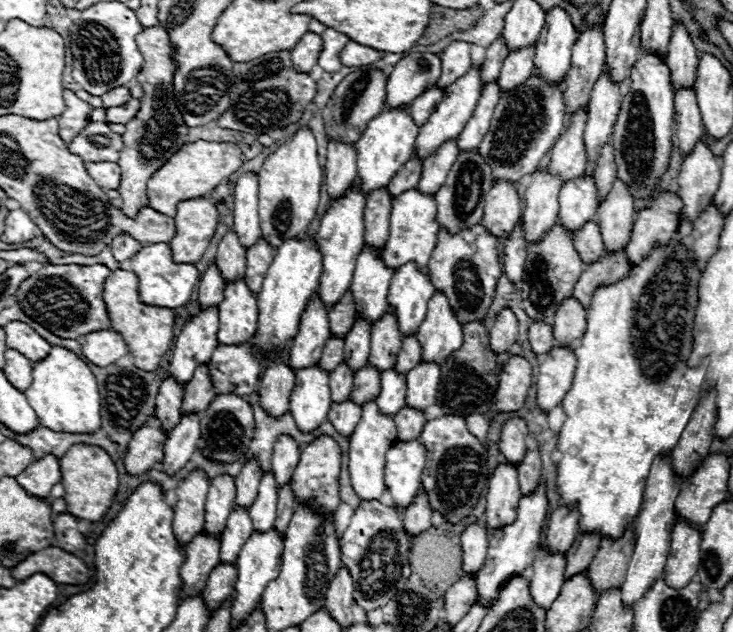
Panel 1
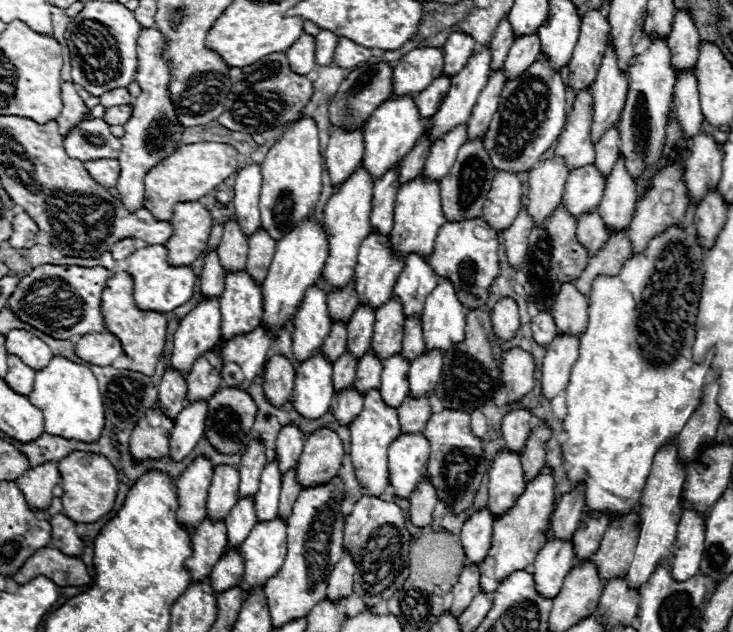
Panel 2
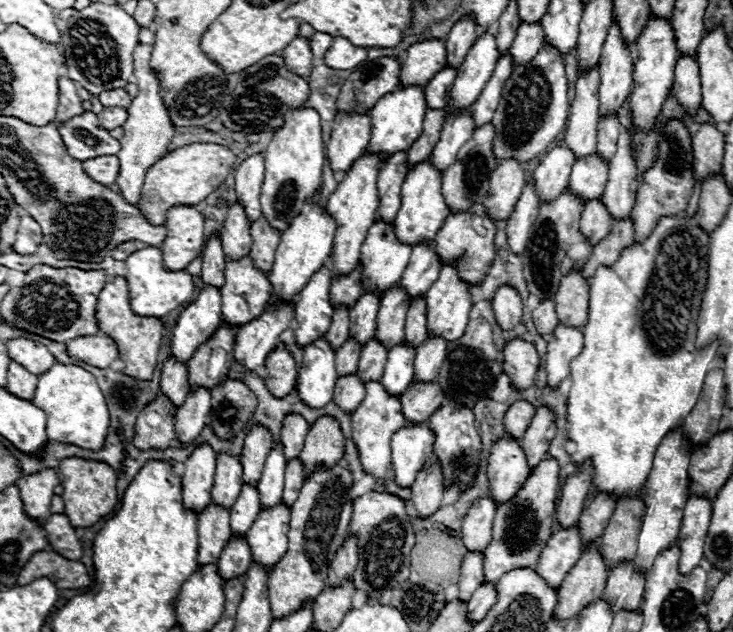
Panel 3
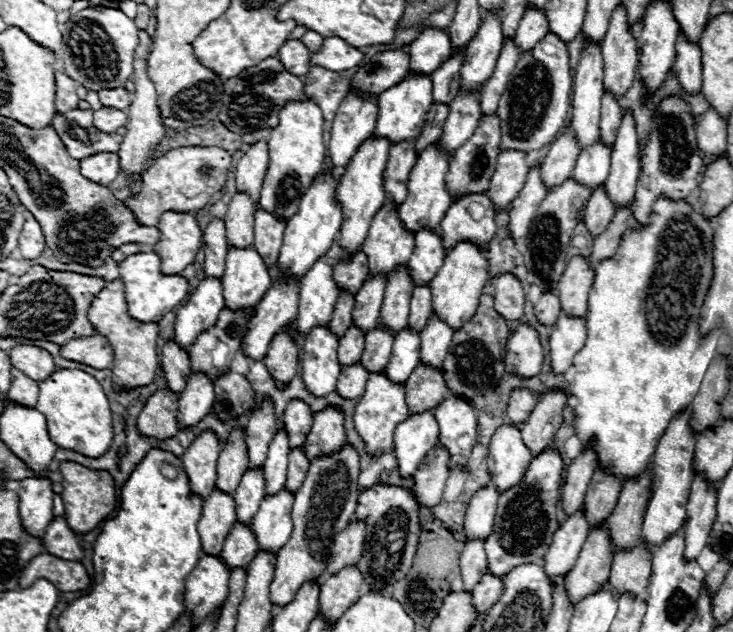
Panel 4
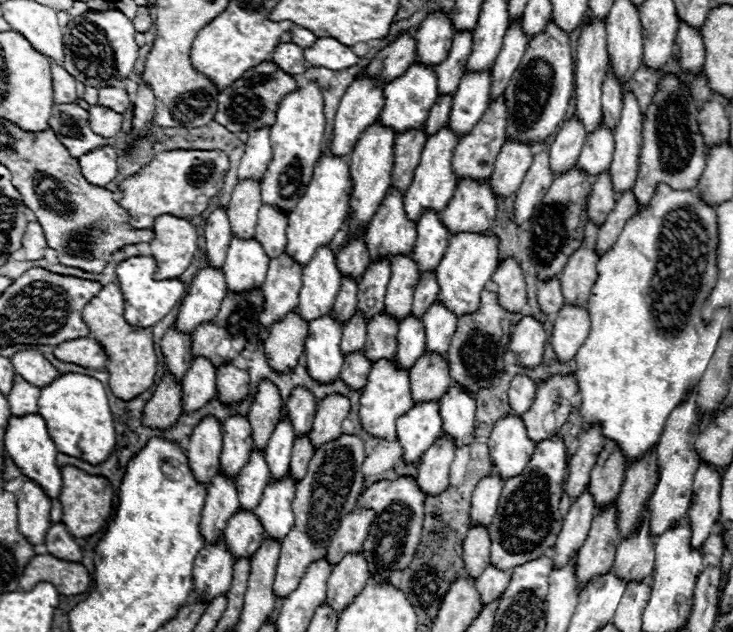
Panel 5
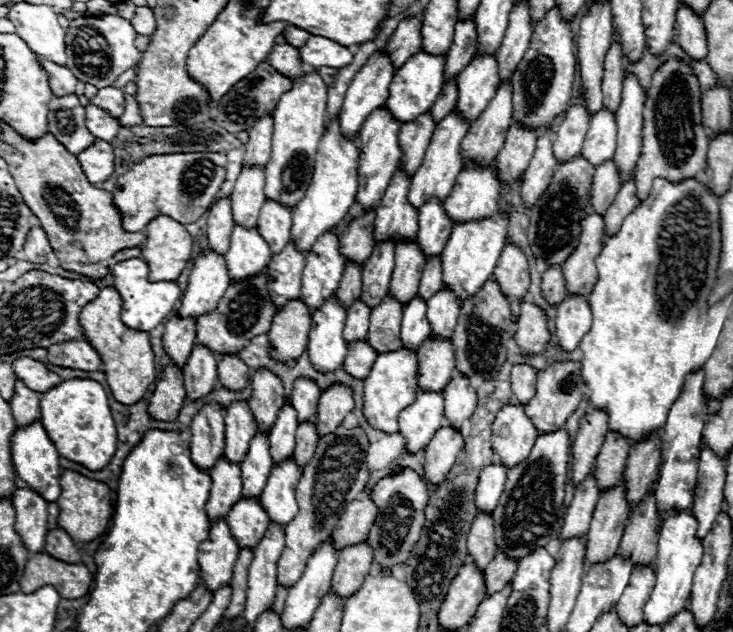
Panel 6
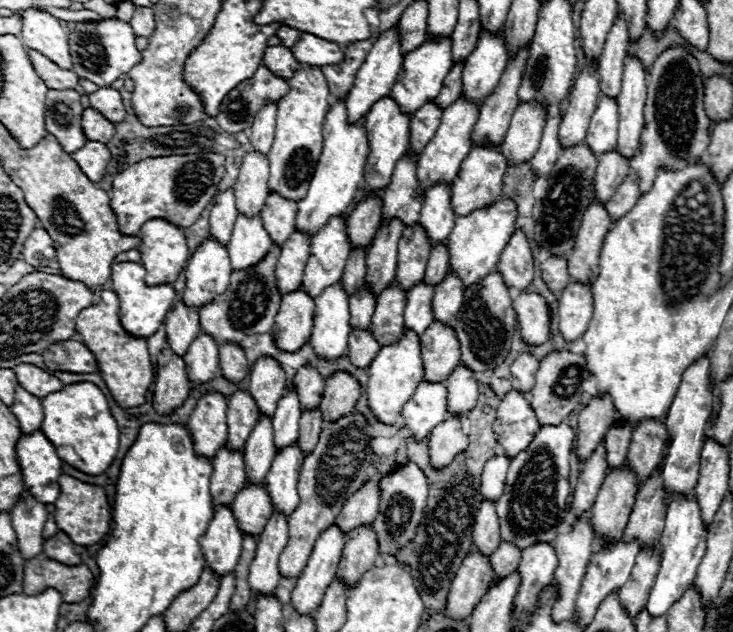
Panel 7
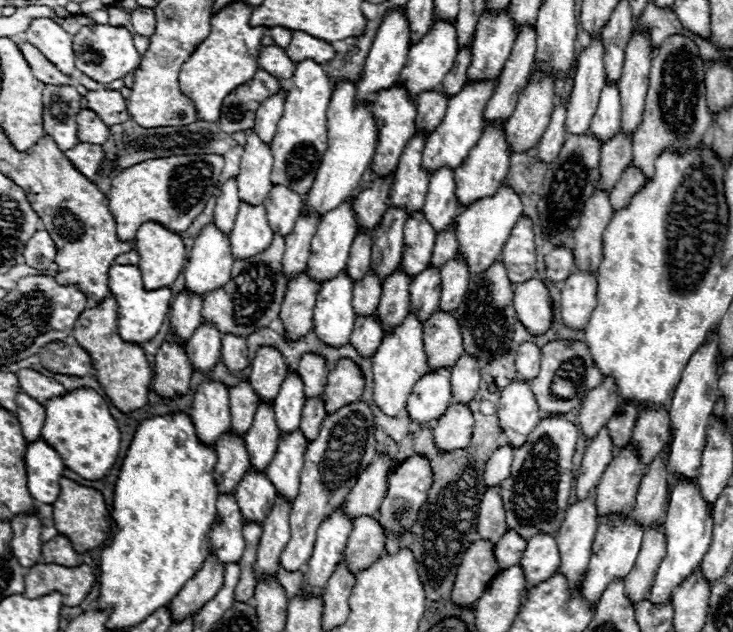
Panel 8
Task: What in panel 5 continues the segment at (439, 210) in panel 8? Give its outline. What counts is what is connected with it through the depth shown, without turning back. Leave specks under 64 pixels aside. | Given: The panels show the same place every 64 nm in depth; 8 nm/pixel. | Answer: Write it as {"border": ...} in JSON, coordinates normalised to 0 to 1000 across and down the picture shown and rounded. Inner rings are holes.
{"border":[[[592,329],[578,332],[570,348],[570,377],[565,389],[565,408],[576,430],[592,427],[600,418],[611,380],[614,380],[614,367],[603,354],[600,339]]]}

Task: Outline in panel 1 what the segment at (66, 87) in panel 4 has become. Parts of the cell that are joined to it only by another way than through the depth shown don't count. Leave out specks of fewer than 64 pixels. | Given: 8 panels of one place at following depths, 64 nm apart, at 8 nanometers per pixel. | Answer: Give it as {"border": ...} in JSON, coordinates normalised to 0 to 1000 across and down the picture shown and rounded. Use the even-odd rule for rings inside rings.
{"border":[[[87,142],[87,155],[90,155],[90,174],[79,184],[82,212],[90,225],[98,225],[101,215],[106,215],[106,209],[123,193],[126,168],[109,158],[98,142]]]}

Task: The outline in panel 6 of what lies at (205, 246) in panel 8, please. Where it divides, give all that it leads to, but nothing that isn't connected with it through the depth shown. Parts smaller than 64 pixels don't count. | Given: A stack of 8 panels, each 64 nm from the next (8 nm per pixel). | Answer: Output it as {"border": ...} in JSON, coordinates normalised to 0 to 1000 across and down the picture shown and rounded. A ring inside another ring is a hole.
{"border":[[[281,392],[267,411],[256,434],[256,453],[246,475],[246,500],[276,500],[297,484],[314,449],[308,411],[303,402]]]}

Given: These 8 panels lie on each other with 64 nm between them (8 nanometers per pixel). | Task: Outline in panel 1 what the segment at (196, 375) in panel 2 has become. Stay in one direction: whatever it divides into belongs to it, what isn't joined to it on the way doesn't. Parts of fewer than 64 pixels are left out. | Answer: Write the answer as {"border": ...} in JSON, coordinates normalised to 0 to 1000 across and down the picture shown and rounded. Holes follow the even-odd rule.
{"border":[[[276,576],[276,579],[270,579],[270,585],[265,585],[262,601],[251,614],[248,655],[278,652],[286,642],[286,636],[292,633],[292,627],[295,627],[295,617],[289,611],[286,582],[284,582],[284,576]]]}

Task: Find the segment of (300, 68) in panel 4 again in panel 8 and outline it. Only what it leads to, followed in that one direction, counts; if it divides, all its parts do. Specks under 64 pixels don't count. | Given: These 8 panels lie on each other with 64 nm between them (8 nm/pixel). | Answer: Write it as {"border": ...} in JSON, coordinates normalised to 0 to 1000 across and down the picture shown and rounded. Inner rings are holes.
{"border":[[[360,73],[352,85],[352,104],[377,123],[396,123],[404,101],[379,73]]]}

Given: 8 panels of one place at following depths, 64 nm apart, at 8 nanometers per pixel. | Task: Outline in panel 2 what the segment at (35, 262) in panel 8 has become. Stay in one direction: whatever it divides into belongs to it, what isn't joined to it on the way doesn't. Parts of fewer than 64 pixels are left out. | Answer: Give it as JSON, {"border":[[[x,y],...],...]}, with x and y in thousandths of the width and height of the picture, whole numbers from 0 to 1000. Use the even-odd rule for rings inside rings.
{"border":[[[27,335],[19,342],[19,367],[16,367],[16,377],[11,380],[11,386],[25,396],[38,396],[49,386],[52,367],[55,367],[55,361],[49,358],[49,351],[35,335]]]}

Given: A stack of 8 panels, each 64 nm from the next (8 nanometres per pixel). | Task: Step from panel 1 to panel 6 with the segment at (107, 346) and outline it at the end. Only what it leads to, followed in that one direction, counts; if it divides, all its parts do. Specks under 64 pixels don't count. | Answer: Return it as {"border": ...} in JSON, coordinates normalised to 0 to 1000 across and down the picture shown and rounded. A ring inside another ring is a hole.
{"border":[[[95,538],[68,547],[65,576],[117,585],[117,589],[128,589],[139,582],[139,570],[134,566],[134,557],[117,538]]]}

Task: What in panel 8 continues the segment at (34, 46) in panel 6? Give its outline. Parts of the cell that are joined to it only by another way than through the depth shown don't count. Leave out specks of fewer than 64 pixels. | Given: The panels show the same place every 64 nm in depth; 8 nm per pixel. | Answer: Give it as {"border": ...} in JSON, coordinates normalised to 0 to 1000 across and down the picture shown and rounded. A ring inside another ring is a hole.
{"border":[[[68,28],[46,32],[38,47],[33,51],[35,63],[44,66],[79,111],[98,120],[104,111],[101,101],[101,79],[98,79],[98,54],[93,54],[82,38]]]}

